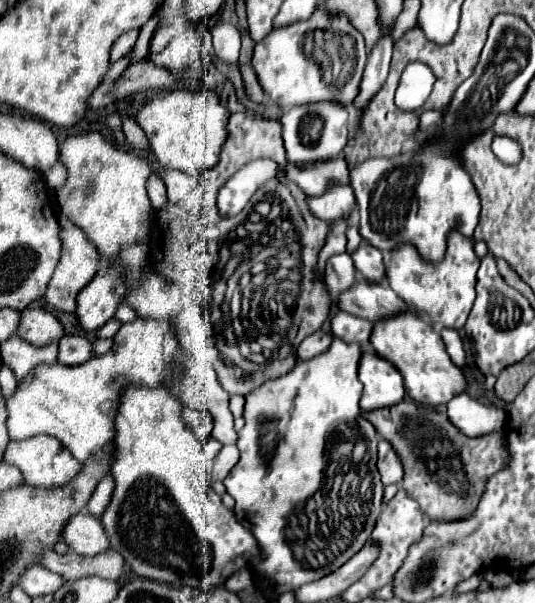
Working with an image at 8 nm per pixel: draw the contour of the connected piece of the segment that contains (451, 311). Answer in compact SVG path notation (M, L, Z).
M457 231L449 235L447 255L441 263L427 263L419 257L413 247L401 247L393 251L391 263L387 265L387 283L391 289L419 313L425 313L433 323L449 329L461 329L475 301L475 283L479 257L473 251L473 239Z

